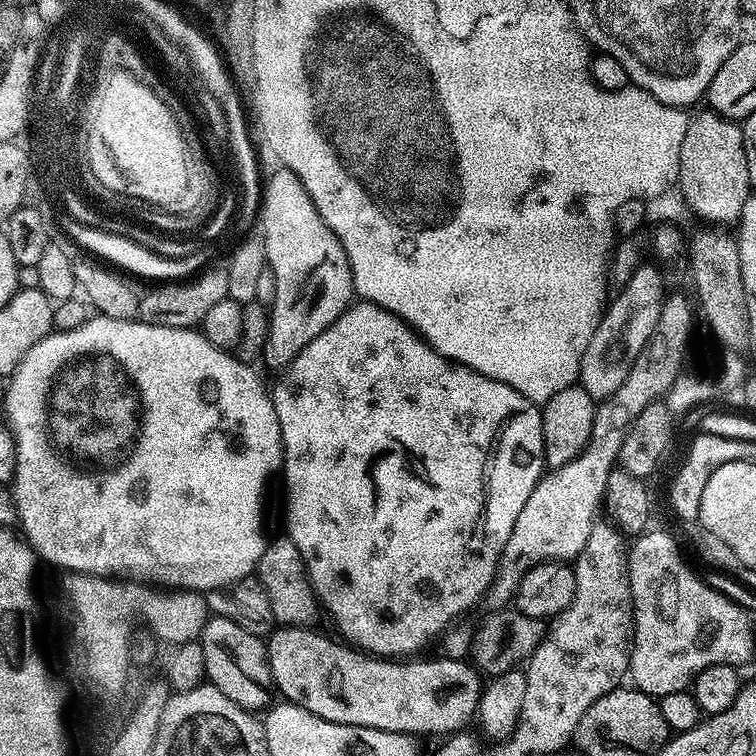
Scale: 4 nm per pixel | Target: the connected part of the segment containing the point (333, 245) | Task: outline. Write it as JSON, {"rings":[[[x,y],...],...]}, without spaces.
{"rings":[[[280,166],[277,169],[269,180],[267,177],[266,187],[262,192],[262,207],[258,212],[258,219],[264,223],[264,236],[262,235],[264,259],[274,274],[276,287],[274,302],[270,305],[268,341],[264,347],[262,360],[272,368],[284,370],[311,340],[318,338],[318,334],[328,329],[350,307],[354,300],[354,289],[346,250],[342,250],[338,238],[318,214],[306,186],[302,186],[300,179],[289,168]]]}

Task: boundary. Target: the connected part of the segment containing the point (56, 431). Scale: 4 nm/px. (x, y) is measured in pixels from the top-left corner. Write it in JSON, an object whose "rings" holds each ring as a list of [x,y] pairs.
{"rings":[[[96,314],[88,320],[78,330],[66,330],[57,332],[55,330],[48,333],[38,346],[33,346],[30,354],[22,358],[22,362],[16,367],[7,381],[8,389],[4,392],[4,416],[8,419],[7,431],[14,437],[16,443],[16,473],[11,482],[12,497],[16,503],[16,519],[19,527],[24,527],[22,531],[23,539],[29,548],[36,553],[41,561],[48,564],[57,564],[68,572],[84,572],[87,576],[106,576],[109,578],[127,578],[132,582],[143,582],[148,586],[163,586],[168,590],[191,590],[201,594],[207,594],[214,588],[225,588],[228,584],[236,584],[240,580],[247,580],[256,571],[266,543],[264,536],[264,487],[268,484],[272,472],[279,473],[284,463],[284,443],[282,434],[278,426],[278,414],[276,407],[272,404],[272,397],[266,391],[264,384],[260,381],[257,369],[250,364],[244,364],[239,356],[231,351],[215,348],[210,341],[204,337],[203,331],[190,328],[163,328],[162,326],[150,326],[141,324],[139,319],[135,320],[115,320]]]}

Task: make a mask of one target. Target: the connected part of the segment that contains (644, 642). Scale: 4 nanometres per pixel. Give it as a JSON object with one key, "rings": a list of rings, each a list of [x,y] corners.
{"rings":[[[645,530],[635,537],[627,549],[628,585],[632,591],[632,647],[630,680],[635,687],[653,698],[683,692],[697,672],[710,666],[741,666],[752,656],[752,624],[748,616],[728,596],[703,584],[680,557],[680,548],[668,532]]]}

